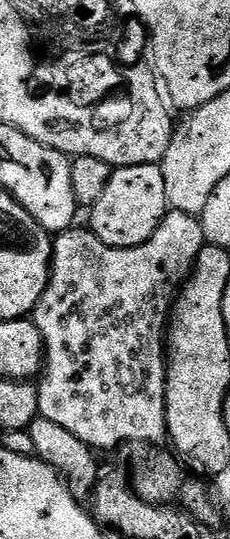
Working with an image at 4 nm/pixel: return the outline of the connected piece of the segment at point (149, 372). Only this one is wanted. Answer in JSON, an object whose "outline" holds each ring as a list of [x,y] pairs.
{"outline":[[[168,210],[163,221],[155,229],[155,233],[147,242],[138,247],[112,247],[100,239],[92,229],[77,231],[70,229],[62,231],[53,239],[53,269],[49,274],[49,285],[45,290],[37,307],[31,312],[31,318],[41,331],[45,340],[43,378],[40,380],[39,393],[40,418],[51,421],[55,425],[63,425],[67,433],[75,433],[79,441],[89,447],[109,451],[112,447],[121,447],[124,443],[161,443],[166,442],[169,425],[167,423],[167,409],[165,408],[165,368],[167,366],[167,328],[173,304],[185,286],[186,279],[193,274],[197,265],[197,258],[206,250],[205,234],[201,228],[201,220],[197,215],[186,212]]]}

